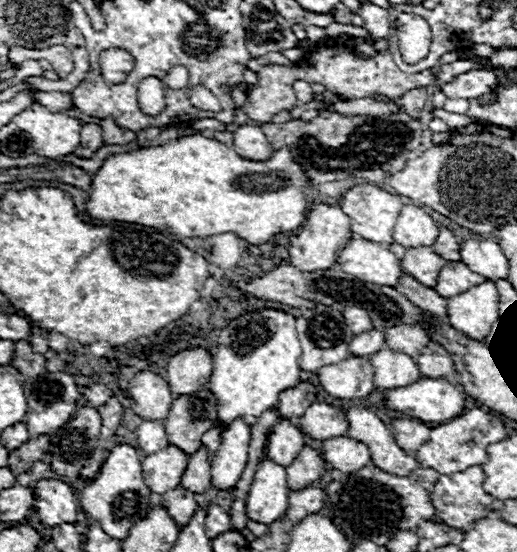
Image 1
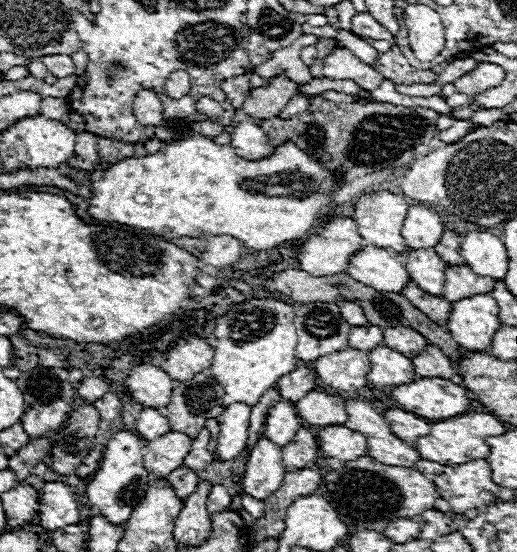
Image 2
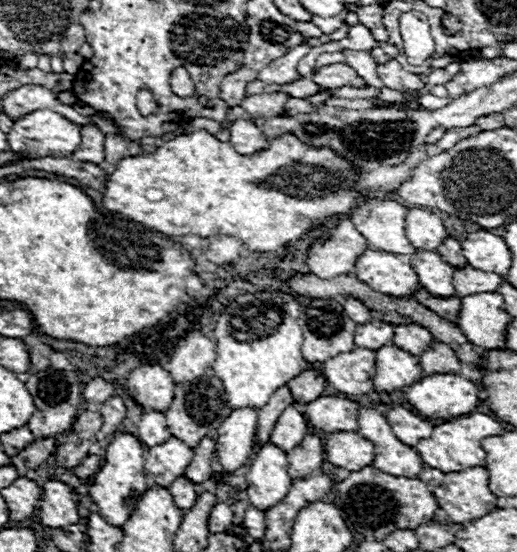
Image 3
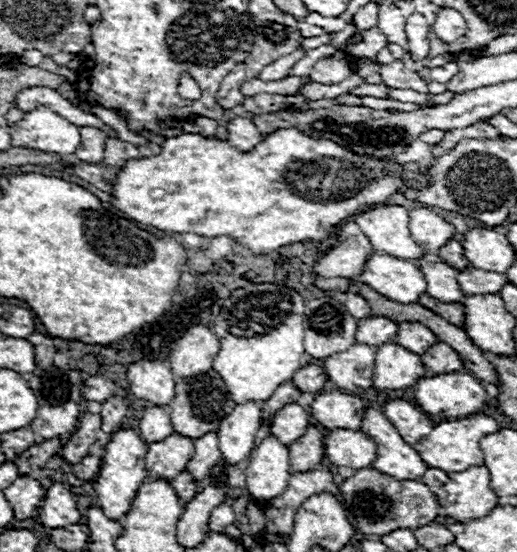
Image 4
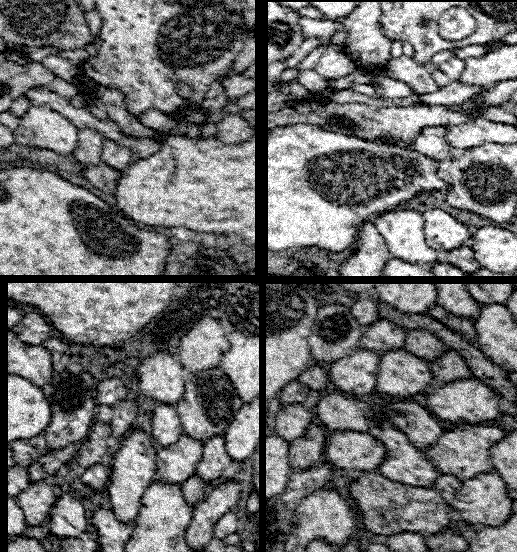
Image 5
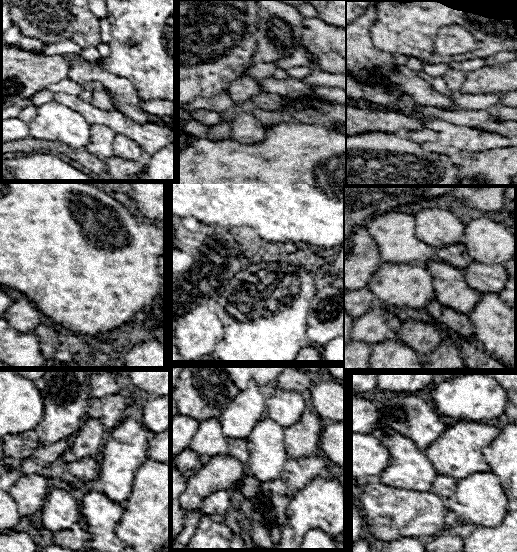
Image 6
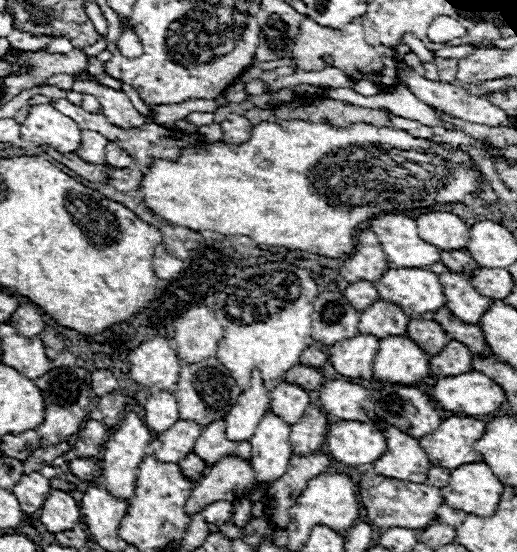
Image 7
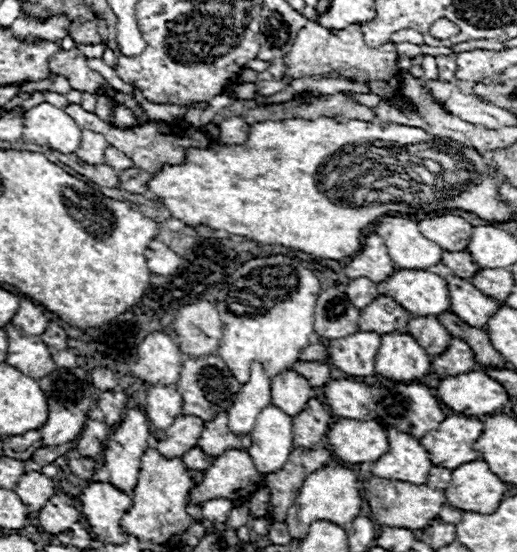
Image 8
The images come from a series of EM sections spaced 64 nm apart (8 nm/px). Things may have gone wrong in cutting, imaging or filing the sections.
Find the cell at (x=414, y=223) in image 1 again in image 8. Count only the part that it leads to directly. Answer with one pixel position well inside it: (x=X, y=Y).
(x=452, y=233)

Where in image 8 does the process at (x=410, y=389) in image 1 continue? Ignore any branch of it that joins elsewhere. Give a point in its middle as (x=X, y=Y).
(x=472, y=394)

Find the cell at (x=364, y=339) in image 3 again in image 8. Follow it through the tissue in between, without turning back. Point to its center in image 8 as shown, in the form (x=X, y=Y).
(x=383, y=316)

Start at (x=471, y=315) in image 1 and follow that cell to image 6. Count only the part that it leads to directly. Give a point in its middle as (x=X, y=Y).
(x=498, y=328)

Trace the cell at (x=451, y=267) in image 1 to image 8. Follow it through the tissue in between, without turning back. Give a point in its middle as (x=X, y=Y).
(x=498, y=283)

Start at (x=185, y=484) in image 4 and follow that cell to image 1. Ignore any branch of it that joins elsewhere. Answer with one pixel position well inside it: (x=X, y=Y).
(x=182, y=503)

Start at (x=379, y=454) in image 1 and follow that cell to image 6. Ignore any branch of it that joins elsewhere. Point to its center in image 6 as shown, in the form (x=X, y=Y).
(x=409, y=469)

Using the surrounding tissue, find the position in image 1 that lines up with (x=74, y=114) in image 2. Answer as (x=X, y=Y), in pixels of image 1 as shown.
(x=79, y=107)

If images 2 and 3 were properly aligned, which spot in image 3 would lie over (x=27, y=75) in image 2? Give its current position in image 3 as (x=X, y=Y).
(x=32, y=69)

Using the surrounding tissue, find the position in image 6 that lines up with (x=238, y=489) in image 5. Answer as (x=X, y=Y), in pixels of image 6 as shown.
(x=231, y=472)

